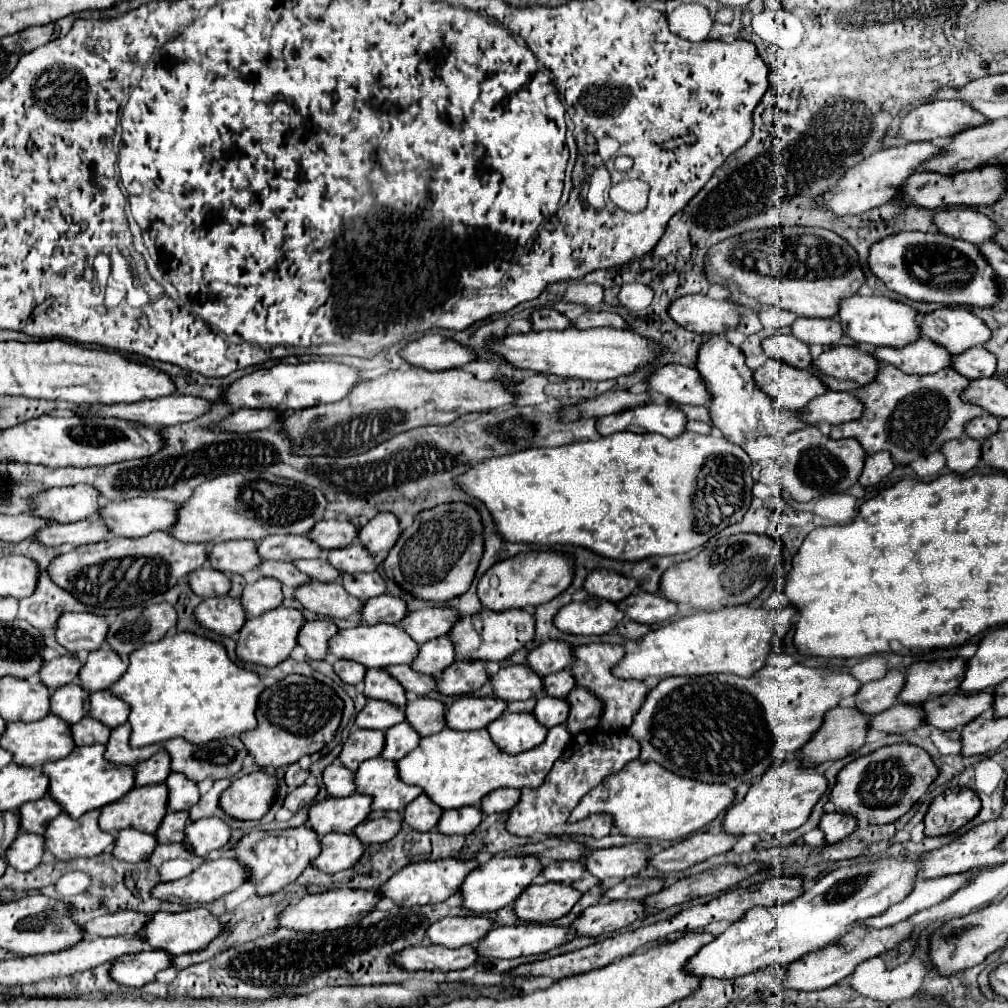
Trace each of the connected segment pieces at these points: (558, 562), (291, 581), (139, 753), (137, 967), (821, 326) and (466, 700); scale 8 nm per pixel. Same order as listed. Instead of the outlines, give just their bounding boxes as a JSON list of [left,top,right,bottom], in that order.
[[477,550,573,612],[259,560,309,588],[105,724,161,766],[111,948,173,988],[791,318,843,346],[447,696,507,730]]

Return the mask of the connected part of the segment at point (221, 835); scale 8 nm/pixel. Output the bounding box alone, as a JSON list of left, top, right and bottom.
[185,818,231,856]

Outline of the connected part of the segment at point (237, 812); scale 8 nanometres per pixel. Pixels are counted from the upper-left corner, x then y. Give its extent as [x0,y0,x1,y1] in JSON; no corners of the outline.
[221,770,277,820]

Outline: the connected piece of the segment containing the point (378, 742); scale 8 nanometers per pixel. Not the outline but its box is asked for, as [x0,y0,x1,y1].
[339,728,385,770]

